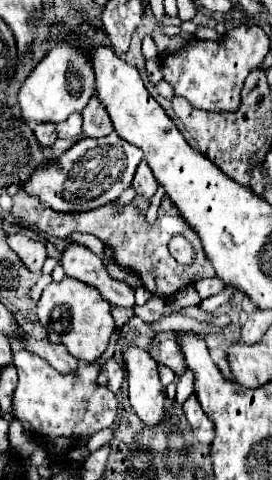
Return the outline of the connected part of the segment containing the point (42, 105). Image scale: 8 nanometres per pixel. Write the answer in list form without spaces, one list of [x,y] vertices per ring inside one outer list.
[[[68,40],[56,44],[20,88],[18,102],[22,108],[22,118],[26,122],[62,122],[72,112],[82,112],[88,100],[94,96],[96,86],[90,62],[88,46],[72,44]]]

